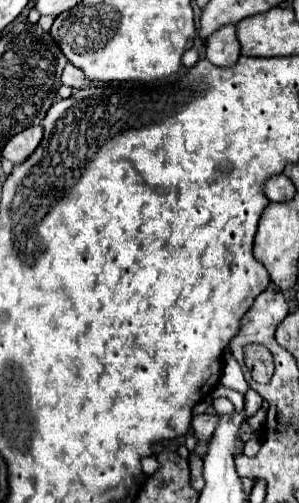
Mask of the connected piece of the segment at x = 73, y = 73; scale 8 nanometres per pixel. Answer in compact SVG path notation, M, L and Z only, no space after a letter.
M66 64L64 72L62 72L62 84L72 86L72 88L86 88L90 84L90 78L80 68Z

